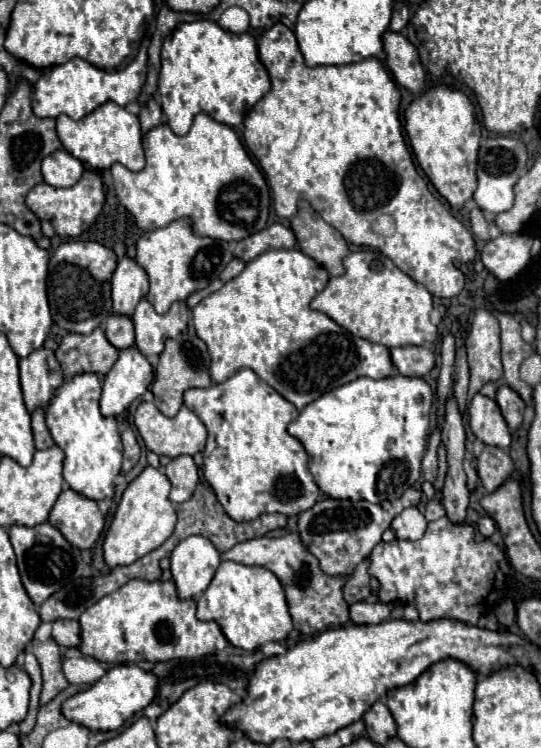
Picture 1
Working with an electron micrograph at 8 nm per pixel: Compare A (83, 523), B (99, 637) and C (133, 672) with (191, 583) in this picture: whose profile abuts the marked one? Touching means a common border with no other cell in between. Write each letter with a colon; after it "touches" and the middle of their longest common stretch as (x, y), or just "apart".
A: apart
B: touches (178, 592)
C: apart

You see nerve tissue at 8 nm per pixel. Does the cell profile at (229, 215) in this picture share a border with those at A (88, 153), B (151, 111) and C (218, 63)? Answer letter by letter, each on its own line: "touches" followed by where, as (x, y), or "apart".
A: touches (127, 167)
B: touches (154, 127)
C: touches (193, 121)

